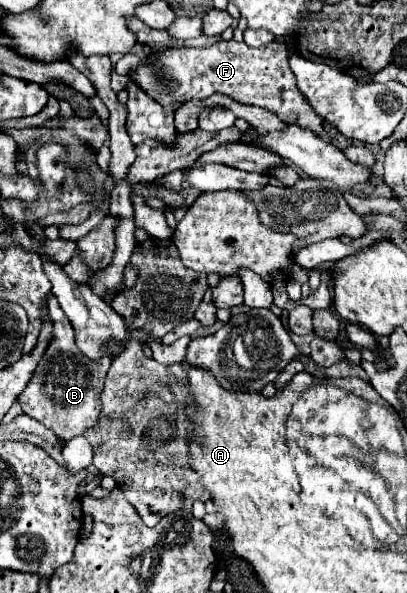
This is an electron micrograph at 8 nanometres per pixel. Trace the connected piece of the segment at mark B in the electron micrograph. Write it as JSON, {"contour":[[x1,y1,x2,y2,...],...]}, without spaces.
{"contour":[[53,292,47,294,47,308,53,324,53,338,45,354,41,356,33,378,29,380,27,388,21,392,17,400,23,408,23,414,39,420,47,428,51,428,57,436,71,440,73,436,83,434,85,428,97,422,97,416,101,412,99,394,105,384,105,374,111,366,111,356,103,354,99,360,85,358,75,344,73,324,67,320]]}

